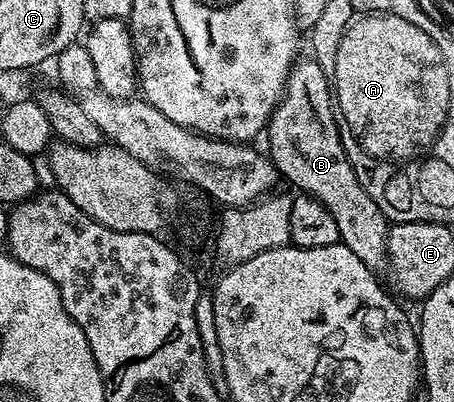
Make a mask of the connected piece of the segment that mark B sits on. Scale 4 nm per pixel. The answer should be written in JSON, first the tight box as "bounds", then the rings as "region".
{"bounds":[265,59,388,271],"region":[[[313,59],[303,60],[296,60],[291,66],[283,98],[267,124],[265,138],[270,159],[284,182],[296,185],[300,194],[318,199],[329,215],[333,215],[342,245],[349,247],[349,251],[353,251],[353,255],[372,271],[386,270],[388,219],[381,207],[373,203],[367,194],[367,186],[357,179],[345,155],[335,122],[331,88],[321,67]]]}

